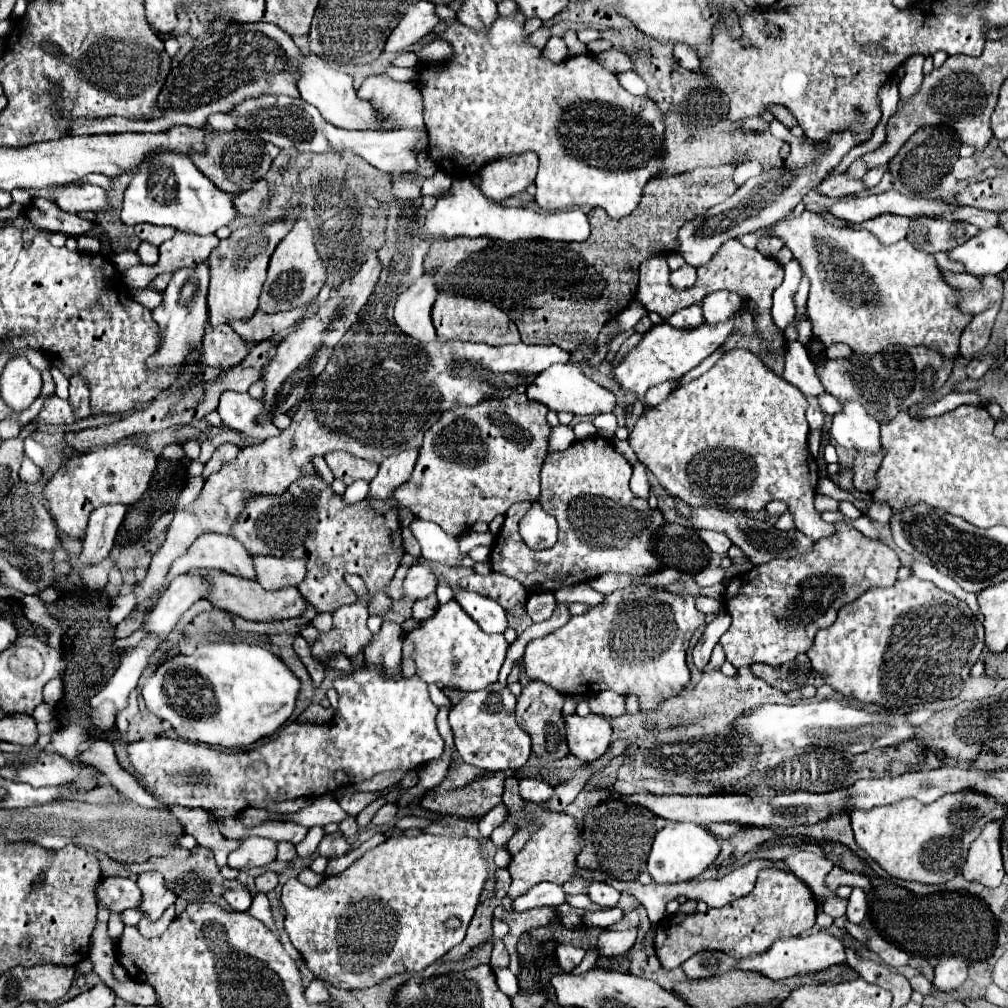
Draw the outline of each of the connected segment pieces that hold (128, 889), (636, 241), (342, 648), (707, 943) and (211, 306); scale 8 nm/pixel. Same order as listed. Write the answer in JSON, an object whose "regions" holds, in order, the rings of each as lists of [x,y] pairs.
{"regions":[[[[102,878],[96,886],[96,898],[102,900],[110,910],[128,910],[138,908],[142,902],[142,892],[138,884],[130,878]]],[[[732,166],[720,168],[696,168],[684,174],[668,178],[652,178],[642,192],[642,202],[630,218],[614,222],[602,208],[592,208],[588,220],[592,234],[586,242],[546,242],[546,240],[518,240],[502,242],[492,238],[456,238],[450,242],[438,242],[432,246],[430,258],[424,260],[426,270],[436,272],[436,284],[442,292],[454,292],[462,296],[490,300],[502,306],[510,320],[518,326],[524,344],[558,344],[560,348],[572,352],[580,346],[596,350],[596,336],[606,322],[620,314],[630,300],[634,300],[638,290],[638,266],[652,256],[672,254],[676,248],[676,230],[682,228],[686,220],[704,214],[714,204],[724,202],[736,192],[732,182]]],[[[347,574],[345,580],[356,592],[358,602],[350,604],[350,606],[340,606],[338,610],[332,612],[332,628],[328,632],[320,632],[316,642],[310,644],[310,650],[312,650],[314,658],[318,658],[318,660],[328,660],[334,654],[344,654],[344,656],[352,658],[358,652],[362,652],[374,638],[374,634],[368,630],[368,624],[366,624],[366,620],[368,620],[368,589],[359,576]]],[[[764,868],[758,872],[756,886],[750,894],[732,900],[722,908],[706,912],[674,914],[658,922],[654,948],[664,970],[674,970],[700,950],[722,950],[734,958],[762,954],[776,938],[800,936],[816,922],[816,900],[808,886],[792,872]]],[[[290,208],[288,216],[278,222],[264,224],[248,224],[236,228],[226,240],[218,244],[214,254],[210,254],[210,290],[208,290],[208,314],[210,324],[218,326],[228,322],[230,318],[250,318],[258,308],[258,298],[262,292],[262,284],[266,280],[268,260],[278,246],[278,242],[290,232],[296,222],[296,210]]]]}

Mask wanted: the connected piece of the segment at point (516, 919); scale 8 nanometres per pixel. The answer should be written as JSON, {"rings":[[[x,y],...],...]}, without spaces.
{"rings":[[[498,906],[494,910],[496,918],[502,918],[502,920],[508,922],[512,934],[522,934],[522,932],[528,932],[532,928],[544,926],[544,924],[550,922],[550,918],[554,914],[556,914],[554,908],[532,908],[532,910],[526,910],[526,912],[504,912],[504,908]]]}

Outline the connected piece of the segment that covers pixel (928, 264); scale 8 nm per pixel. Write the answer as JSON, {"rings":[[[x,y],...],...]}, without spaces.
{"rings":[[[804,210],[794,216],[792,212],[784,216],[780,222],[772,224],[768,236],[776,236],[784,240],[784,246],[792,252],[792,256],[800,262],[804,276],[810,280],[810,296],[808,296],[808,320],[812,322],[814,336],[830,346],[834,342],[848,344],[854,352],[860,354],[876,354],[886,344],[906,344],[906,346],[928,346],[944,356],[958,354],[958,340],[962,330],[970,324],[972,316],[962,314],[954,306],[954,288],[950,288],[938,266],[934,256],[912,248],[908,240],[884,246],[880,240],[862,228],[836,228],[828,224],[820,214]]]}

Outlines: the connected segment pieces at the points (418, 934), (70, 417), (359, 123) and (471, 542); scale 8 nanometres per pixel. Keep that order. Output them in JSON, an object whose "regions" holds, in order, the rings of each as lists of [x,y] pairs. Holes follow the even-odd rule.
{"regions":[[[[420,834],[416,838],[390,836],[344,872],[324,876],[316,888],[308,888],[296,878],[290,878],[282,886],[280,896],[280,902],[286,908],[284,930],[316,978],[342,990],[370,988],[394,974],[420,972],[460,944],[490,876],[492,870],[484,854],[484,840],[434,834]],[[448,916],[458,916],[462,926],[458,930],[446,930],[444,920]]],[[[58,396],[46,400],[42,412],[38,414],[38,422],[44,424],[72,424],[76,422],[76,414],[74,408],[70,404],[70,400],[62,400]]],[[[300,50],[298,58],[298,80],[296,88],[300,92],[300,98],[308,104],[316,106],[326,122],[334,124],[336,128],[348,128],[348,130],[390,130],[392,122],[382,120],[370,106],[370,102],[362,102],[356,96],[356,90],[352,86],[352,78],[346,72],[330,68],[322,58],[314,56],[308,50]]],[[[469,530],[459,537],[459,547],[464,554],[468,554],[468,550],[472,550],[475,546],[487,546],[490,548],[494,545],[494,536],[488,531],[485,533],[476,533]]]]}

